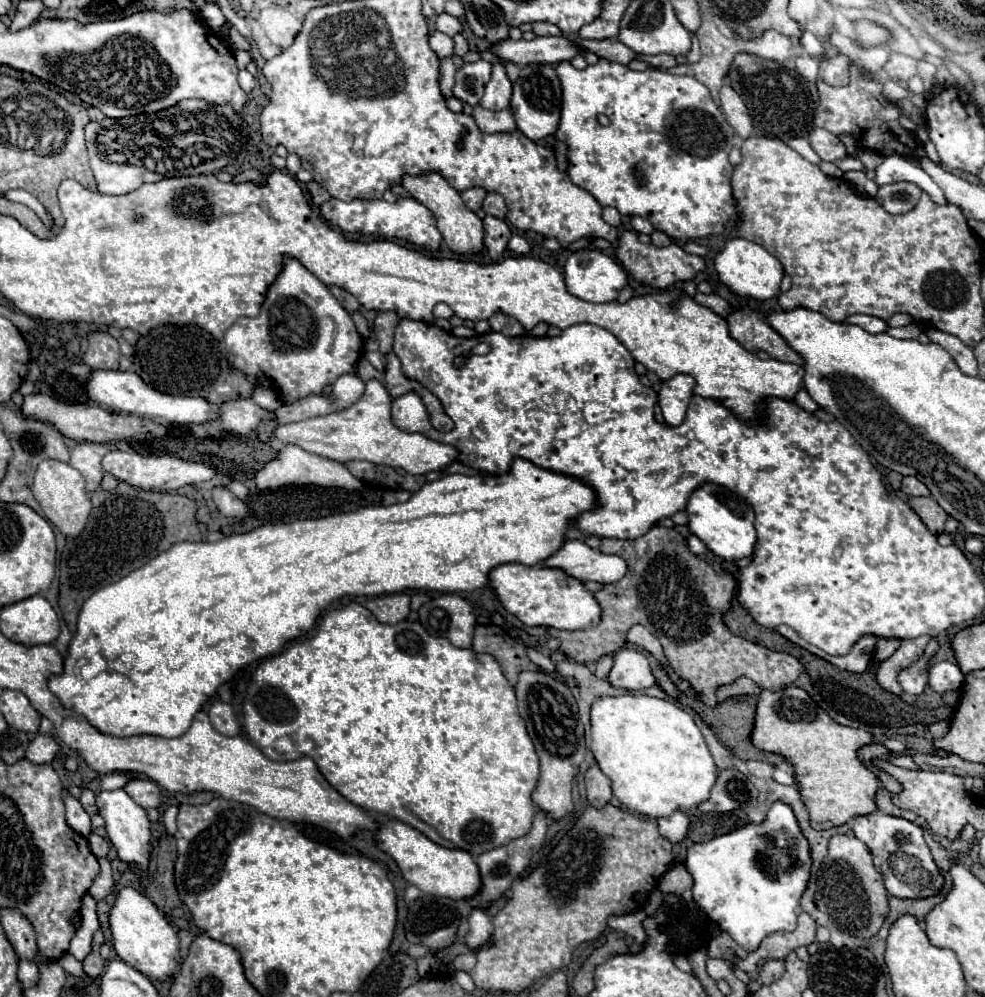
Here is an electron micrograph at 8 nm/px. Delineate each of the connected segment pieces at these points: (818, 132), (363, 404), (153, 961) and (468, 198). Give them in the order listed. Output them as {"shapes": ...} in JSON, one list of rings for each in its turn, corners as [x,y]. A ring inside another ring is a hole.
{"shapes":[[[[813,127],[813,131],[809,131],[809,143],[823,161],[835,161],[847,155],[845,145],[839,141],[839,137],[821,127]]],[[[367,381],[363,397],[353,405],[337,413],[311,417],[297,423],[277,425],[273,429],[273,439],[283,445],[299,445],[301,449],[333,459],[339,463],[349,461],[369,461],[375,465],[387,465],[393,469],[403,469],[411,475],[425,475],[429,471],[441,471],[457,457],[457,449],[445,443],[437,443],[421,433],[399,431],[391,423],[391,397],[381,381]]],[[[125,887],[119,891],[109,913],[109,923],[111,923],[113,949],[121,961],[129,963],[133,969],[151,979],[169,979],[177,973],[179,969],[177,931],[171,927],[165,915],[137,889]]],[[[471,187],[471,189],[467,189],[467,191],[463,191],[463,193],[461,193],[461,197],[463,197],[465,205],[467,205],[471,211],[481,209],[481,203],[483,203],[485,195],[487,195],[487,191],[485,191],[485,189],[481,189],[481,187]]]]}

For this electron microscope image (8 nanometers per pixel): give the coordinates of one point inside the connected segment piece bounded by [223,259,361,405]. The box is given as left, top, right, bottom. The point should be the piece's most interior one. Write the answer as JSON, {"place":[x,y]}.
{"place":[303,339]}

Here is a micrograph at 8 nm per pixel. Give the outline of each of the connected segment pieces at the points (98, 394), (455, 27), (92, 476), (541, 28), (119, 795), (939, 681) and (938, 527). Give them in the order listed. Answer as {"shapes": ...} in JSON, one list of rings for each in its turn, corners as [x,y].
{"shapes":[[[[91,371],[91,375],[87,377],[87,395],[91,401],[105,405],[113,411],[159,419],[161,423],[191,425],[191,423],[209,421],[217,415],[213,405],[209,405],[205,399],[159,393],[159,391],[151,389],[147,383],[143,383],[143,379],[137,373],[131,373],[131,371]]],[[[441,13],[441,15],[437,17],[437,21],[435,21],[435,27],[437,27],[437,31],[441,31],[441,33],[453,37],[455,33],[461,31],[461,21],[459,21],[457,17],[453,17],[453,15]]],[[[77,443],[71,449],[71,459],[69,465],[75,467],[87,481],[87,491],[95,491],[103,479],[103,469],[101,469],[101,459],[107,451],[113,447],[109,445],[99,445],[99,443]]],[[[533,23],[533,33],[535,35],[545,35],[545,37],[561,35],[561,31],[555,25],[551,25],[551,23]]],[[[123,789],[117,791],[101,791],[96,796],[95,805],[99,815],[105,819],[107,839],[117,849],[117,855],[123,863],[133,863],[139,871],[147,871],[149,867],[149,839],[151,839],[151,823],[143,807],[139,807]]],[[[939,661],[929,667],[929,687],[935,693],[947,693],[953,689],[959,689],[963,683],[963,673],[959,665],[949,661]]],[[[909,497],[909,505],[919,515],[919,519],[927,525],[931,533],[937,535],[943,531],[947,513],[937,505],[933,497]]]]}

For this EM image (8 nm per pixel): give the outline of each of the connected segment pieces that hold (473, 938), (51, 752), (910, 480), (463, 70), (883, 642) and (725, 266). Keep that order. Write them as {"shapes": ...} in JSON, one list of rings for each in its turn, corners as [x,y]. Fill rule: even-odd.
{"shapes":[[[[479,909],[471,911],[467,923],[469,923],[469,929],[465,933],[465,943],[471,949],[477,949],[489,941],[491,933],[493,933],[493,925],[491,925],[491,919],[483,911],[479,911]]],[[[37,733],[35,739],[29,743],[25,757],[27,757],[29,761],[33,761],[33,763],[49,763],[49,761],[53,761],[53,759],[57,757],[59,751],[61,751],[61,749],[59,749],[59,745],[51,739],[51,735],[41,735],[41,733]]],[[[903,477],[903,481],[901,481],[901,491],[903,491],[905,495],[929,495],[927,487],[925,487],[919,479],[915,479],[915,477]]],[[[475,61],[475,63],[463,63],[455,73],[455,87],[453,95],[469,105],[479,105],[485,83],[491,77],[491,63],[489,61]]],[[[879,637],[879,639],[877,639],[877,647],[875,647],[875,657],[877,657],[879,661],[887,659],[887,657],[897,649],[897,645],[899,645],[899,639]]],[[[731,239],[725,243],[723,251],[715,257],[715,269],[719,275],[719,281],[729,287],[733,293],[741,297],[753,297],[753,299],[771,299],[779,293],[781,277],[783,277],[783,267],[781,263],[769,255],[761,245],[747,241],[747,239]]]]}

